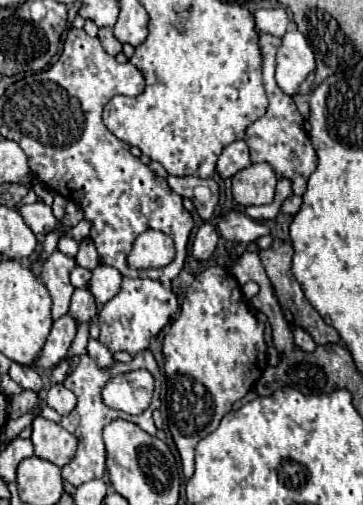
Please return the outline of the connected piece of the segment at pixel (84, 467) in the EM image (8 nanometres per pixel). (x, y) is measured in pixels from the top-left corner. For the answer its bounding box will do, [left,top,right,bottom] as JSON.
[60,351,162,487]

